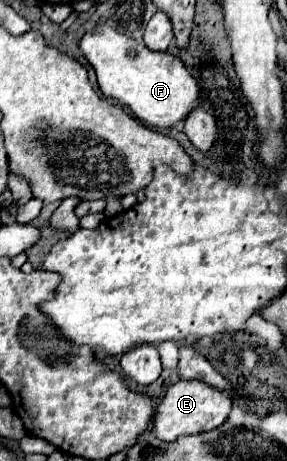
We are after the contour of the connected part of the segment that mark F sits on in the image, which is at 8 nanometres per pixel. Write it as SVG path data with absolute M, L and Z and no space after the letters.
M98 25L82 35L78 47L94 67L104 97L126 105L148 127L172 127L198 105L196 79L188 73L184 63L170 53L150 51L144 43L136 43L108 25Z

